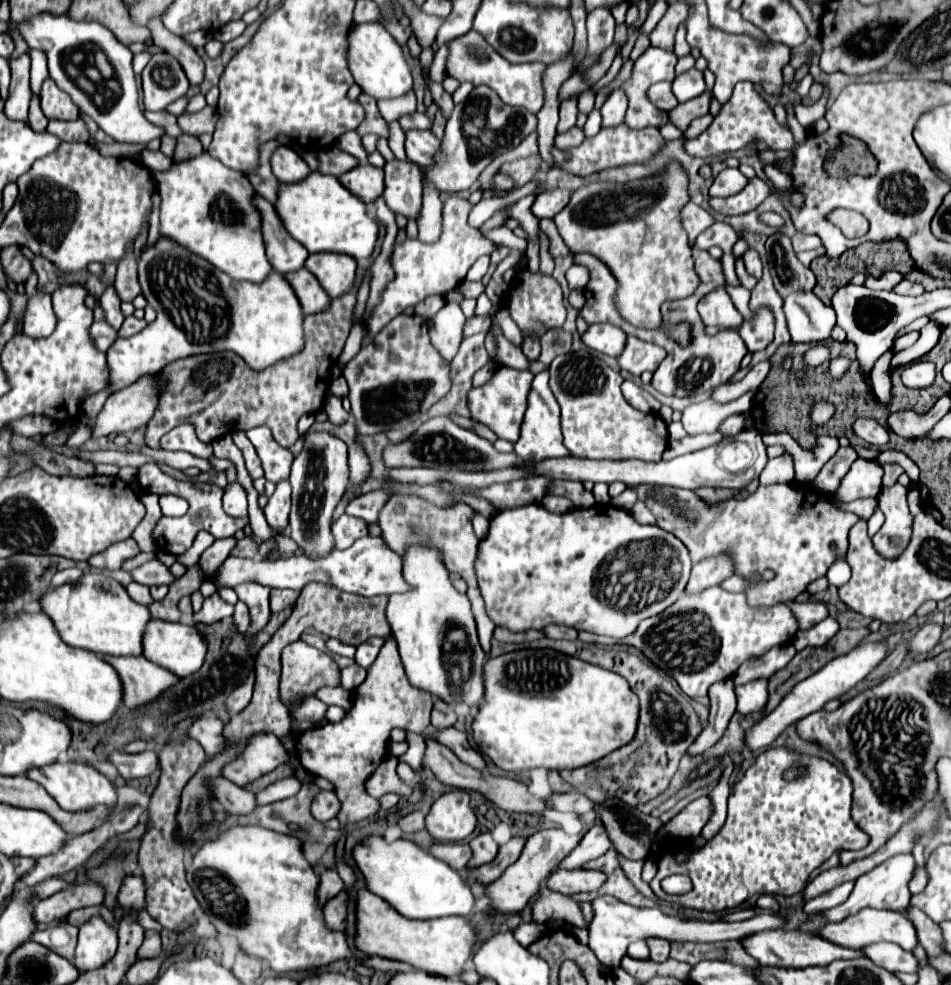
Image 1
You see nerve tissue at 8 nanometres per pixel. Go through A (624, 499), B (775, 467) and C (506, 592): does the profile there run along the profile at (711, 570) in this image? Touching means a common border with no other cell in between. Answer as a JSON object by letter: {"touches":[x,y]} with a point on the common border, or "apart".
{"A":"apart","B":"apart","C":{"touches":[688,578]}}

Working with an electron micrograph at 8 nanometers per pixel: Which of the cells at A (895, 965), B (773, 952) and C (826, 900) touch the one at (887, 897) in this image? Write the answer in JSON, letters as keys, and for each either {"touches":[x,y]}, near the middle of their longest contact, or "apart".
{"A":"apart","B":{"touches":[806,933]},"C":{"touches":[842,902]}}

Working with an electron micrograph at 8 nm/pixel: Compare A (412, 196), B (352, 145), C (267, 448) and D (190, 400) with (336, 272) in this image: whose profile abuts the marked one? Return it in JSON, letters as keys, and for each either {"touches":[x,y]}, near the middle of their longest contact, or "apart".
{"A":"apart","B":"apart","C":"apart","D":{"touches":[351,287]}}

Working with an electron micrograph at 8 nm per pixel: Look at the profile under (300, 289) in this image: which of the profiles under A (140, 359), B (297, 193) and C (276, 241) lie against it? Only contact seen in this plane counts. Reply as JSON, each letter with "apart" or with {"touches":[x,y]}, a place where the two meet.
{"A":{"touches":[294,293]},"B":"apart","C":{"touches":[293,271]}}

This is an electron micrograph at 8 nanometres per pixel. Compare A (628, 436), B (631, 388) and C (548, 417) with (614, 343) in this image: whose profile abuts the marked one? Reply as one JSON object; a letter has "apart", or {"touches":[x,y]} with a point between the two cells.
{"A":{"touches":[593,351]},"B":"apart","C":"apart"}

